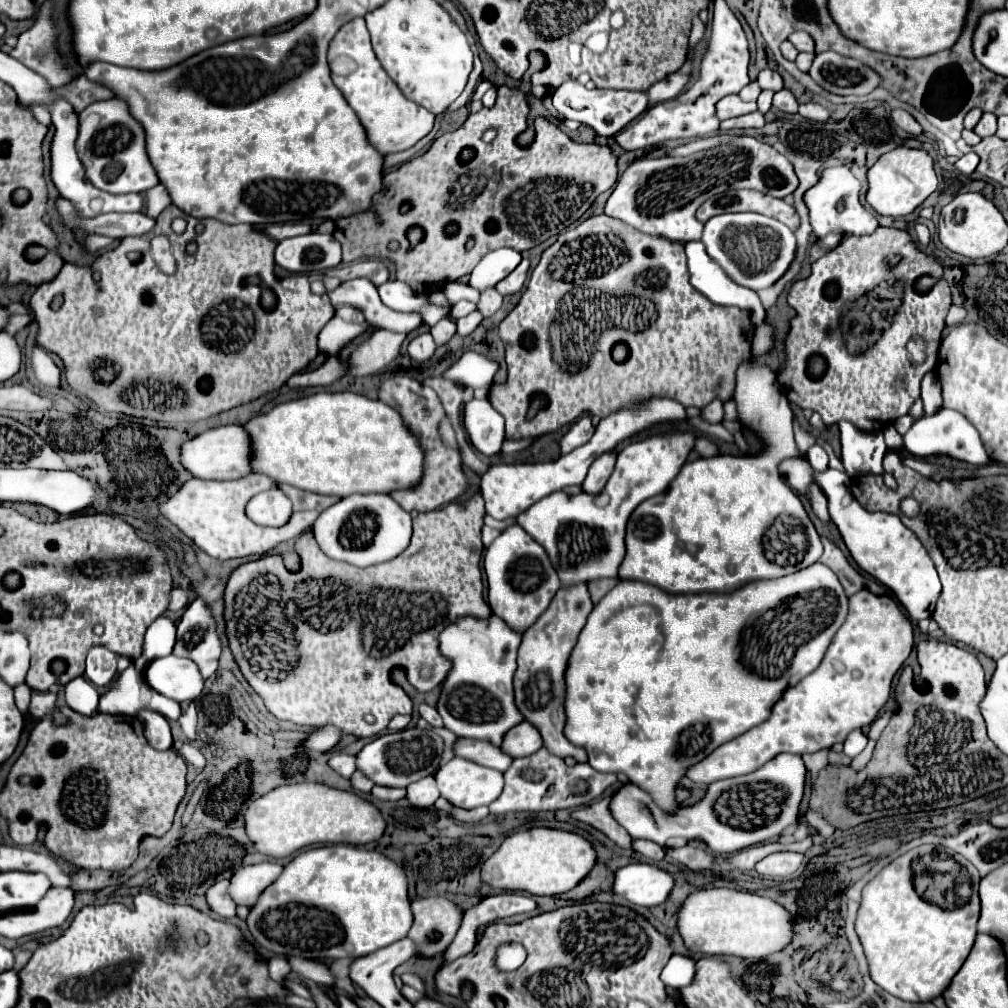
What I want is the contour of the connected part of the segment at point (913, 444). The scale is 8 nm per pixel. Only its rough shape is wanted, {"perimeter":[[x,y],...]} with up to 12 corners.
{"perimeter":[[958,411],[918,419],[902,437],[916,457],[988,465],[976,427]]}

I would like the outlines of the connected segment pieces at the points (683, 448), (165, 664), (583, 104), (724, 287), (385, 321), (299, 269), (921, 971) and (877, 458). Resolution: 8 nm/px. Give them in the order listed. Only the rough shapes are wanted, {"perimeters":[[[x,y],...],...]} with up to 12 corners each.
{"perimeters":[[[692,433],[630,443],[600,495],[516,517],[562,587],[618,577],[628,517],[670,485]],[[186,657],[154,659],[146,681],[176,701],[204,691],[198,665]],[[556,89],[556,111],[612,137],[648,109],[646,91]],[[700,241],[686,243],[690,283],[716,305],[766,311],[758,293],[734,283]],[[368,279],[344,281],[332,305],[356,307],[378,329],[410,333],[418,313],[390,311]],[[310,233],[280,241],[274,259],[290,273],[340,265],[340,243]],[[918,849],[864,887],[856,931],[874,983],[912,1003],[946,991],[972,951],[962,907],[922,903]],[[840,421],[846,473],[882,473],[882,431]]]}

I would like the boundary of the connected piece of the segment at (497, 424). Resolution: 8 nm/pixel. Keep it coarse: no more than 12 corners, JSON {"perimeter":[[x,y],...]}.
{"perimeter":[[488,399],[464,407],[464,427],[482,455],[504,443],[504,417]]}

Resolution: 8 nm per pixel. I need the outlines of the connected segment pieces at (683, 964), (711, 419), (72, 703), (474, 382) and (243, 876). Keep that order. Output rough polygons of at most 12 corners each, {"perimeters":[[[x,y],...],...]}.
{"perimeters":[[[674,955],[662,971],[670,991],[694,981],[696,957]],[[714,399],[700,417],[708,423],[720,423],[724,417],[722,401]],[[86,677],[64,687],[66,703],[82,715],[94,715],[100,695]],[[468,351],[444,373],[464,387],[488,389],[498,363]],[[282,865],[240,867],[230,881],[238,905],[252,907],[278,879]]]}

